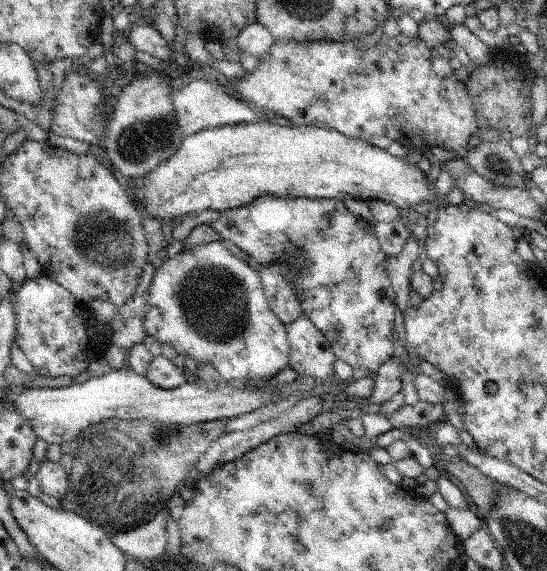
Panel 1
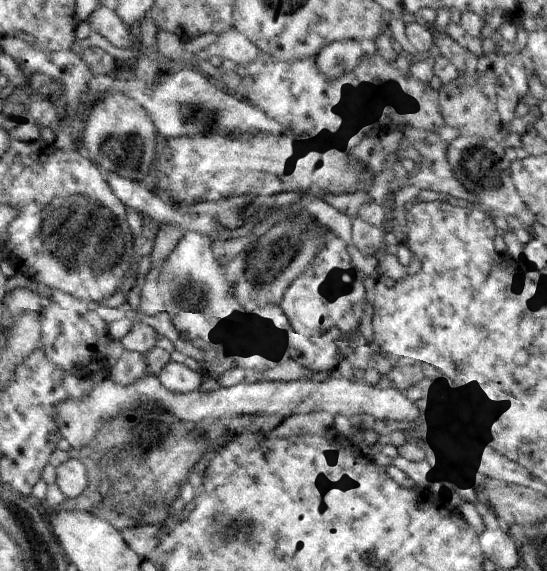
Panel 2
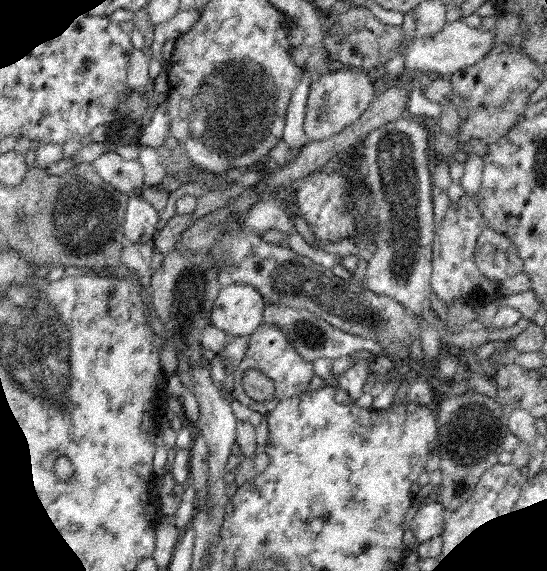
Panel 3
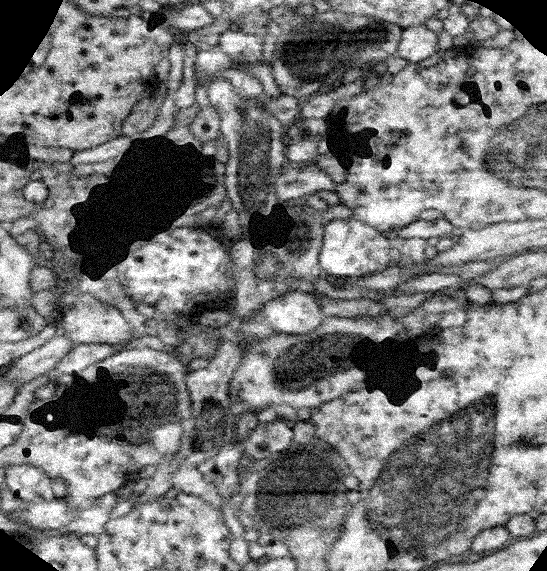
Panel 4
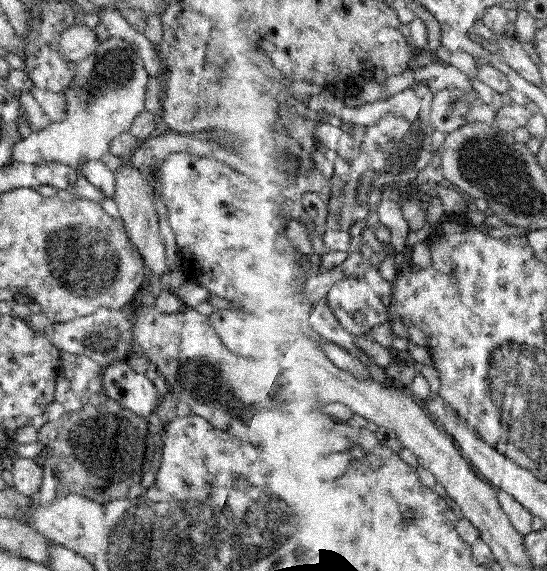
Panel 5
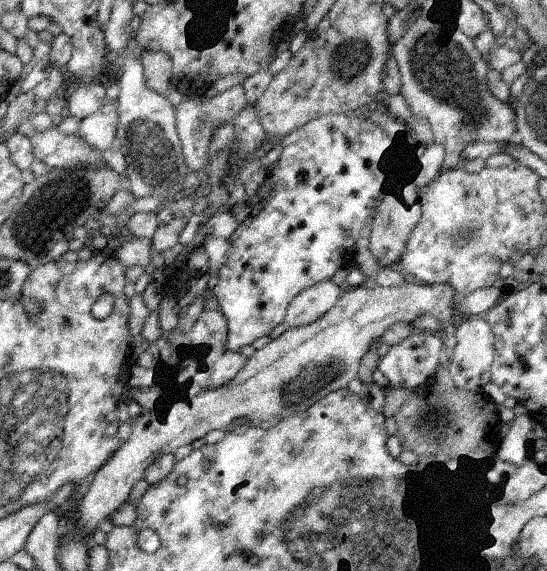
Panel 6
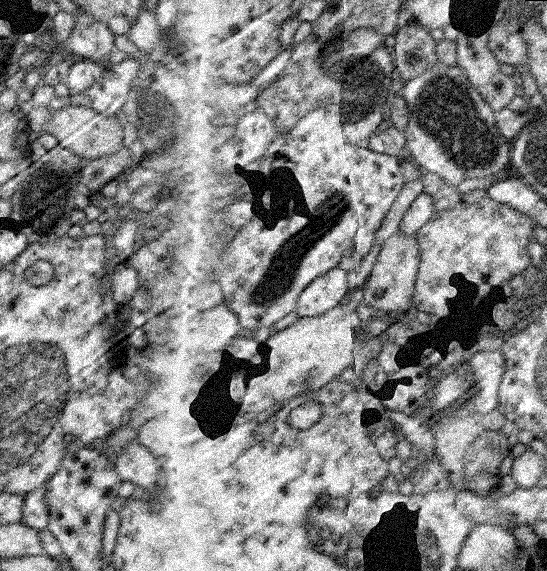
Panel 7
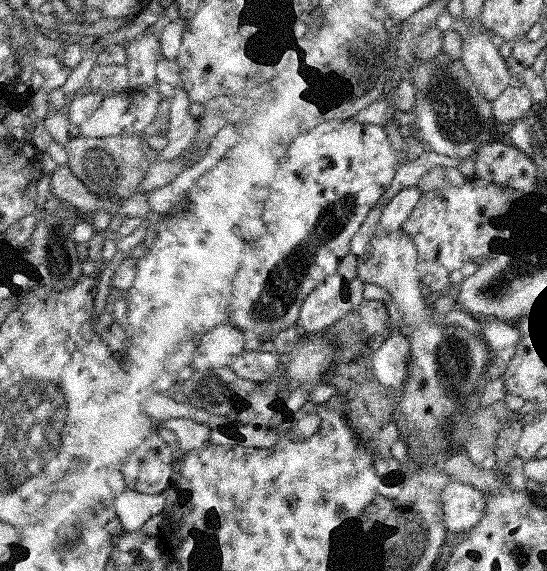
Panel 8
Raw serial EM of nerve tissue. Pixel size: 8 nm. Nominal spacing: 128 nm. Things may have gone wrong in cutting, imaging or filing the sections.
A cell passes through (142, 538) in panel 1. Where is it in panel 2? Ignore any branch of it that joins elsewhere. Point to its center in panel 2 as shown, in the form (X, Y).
(145, 541)

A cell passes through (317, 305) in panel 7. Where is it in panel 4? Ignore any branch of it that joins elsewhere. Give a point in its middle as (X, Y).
(295, 312)

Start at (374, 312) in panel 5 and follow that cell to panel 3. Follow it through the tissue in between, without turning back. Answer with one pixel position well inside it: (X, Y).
(270, 351)

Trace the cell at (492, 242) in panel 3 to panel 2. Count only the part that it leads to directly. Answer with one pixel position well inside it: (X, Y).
(341, 58)

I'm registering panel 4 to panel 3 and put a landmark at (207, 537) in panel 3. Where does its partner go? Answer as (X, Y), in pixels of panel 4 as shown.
(527, 230)

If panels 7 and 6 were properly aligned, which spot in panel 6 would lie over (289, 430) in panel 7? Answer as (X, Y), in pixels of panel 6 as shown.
(288, 438)

